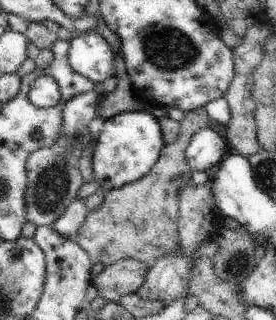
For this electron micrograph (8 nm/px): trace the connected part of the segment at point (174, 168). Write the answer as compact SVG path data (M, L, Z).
M205 107L185 113L179 123L178 137L161 149L151 170L138 181L110 190L99 208L87 213L76 239L93 264L101 263L108 267L126 258L153 264L159 257L175 253L180 248L179 195L182 189L192 183L192 170L184 152L191 137L209 126L209 120Z

